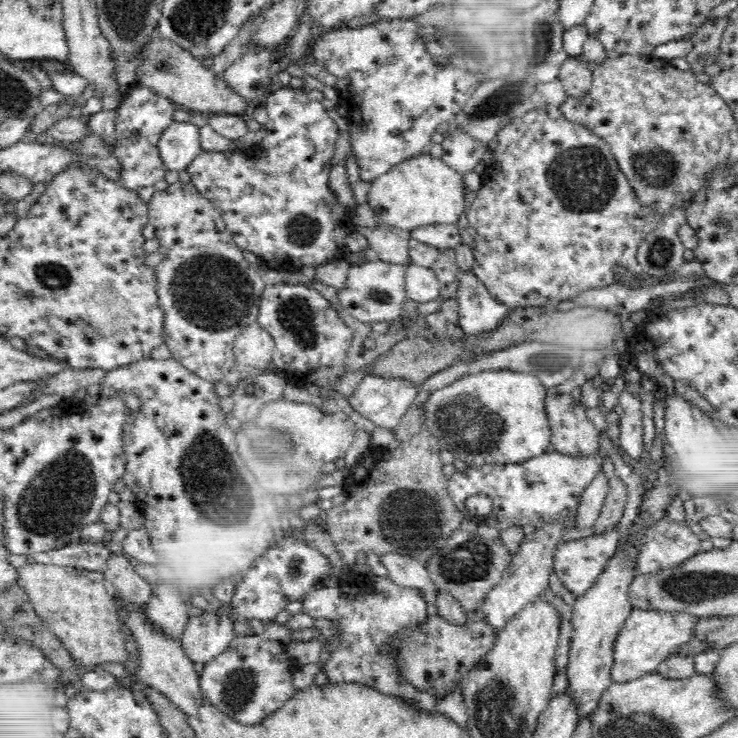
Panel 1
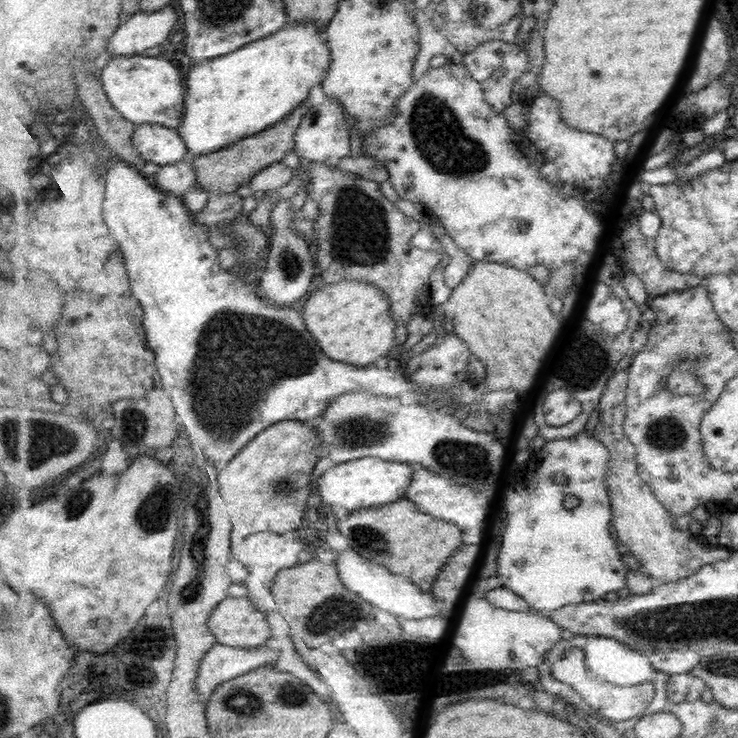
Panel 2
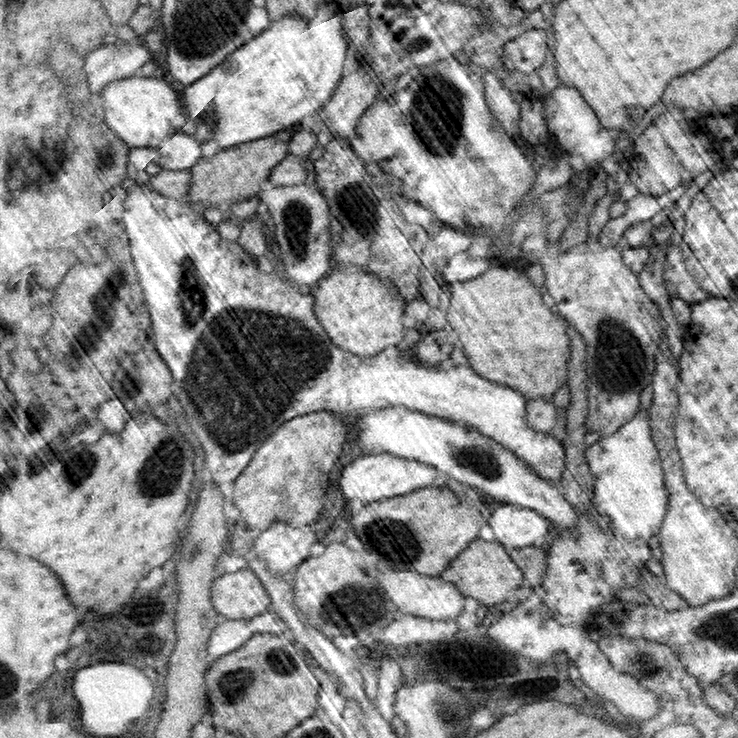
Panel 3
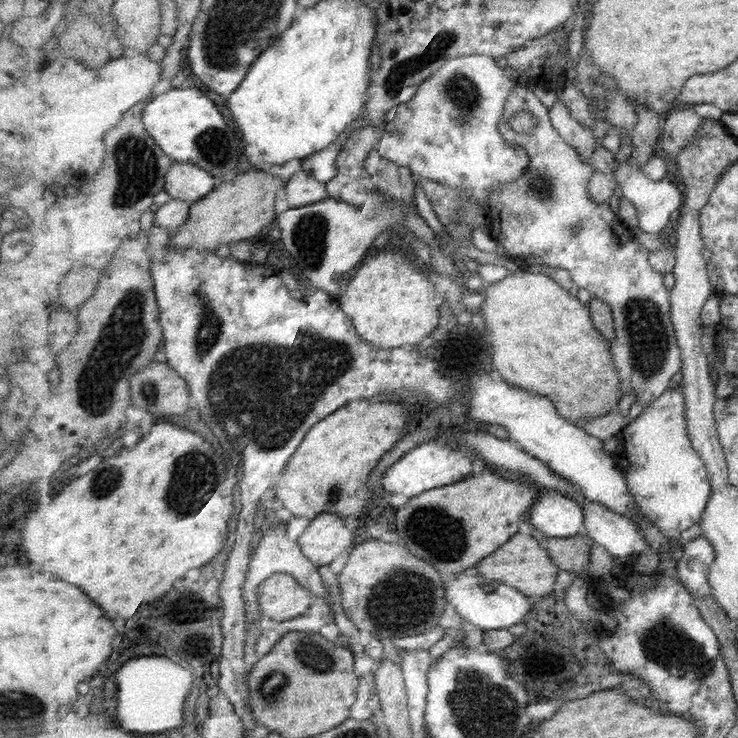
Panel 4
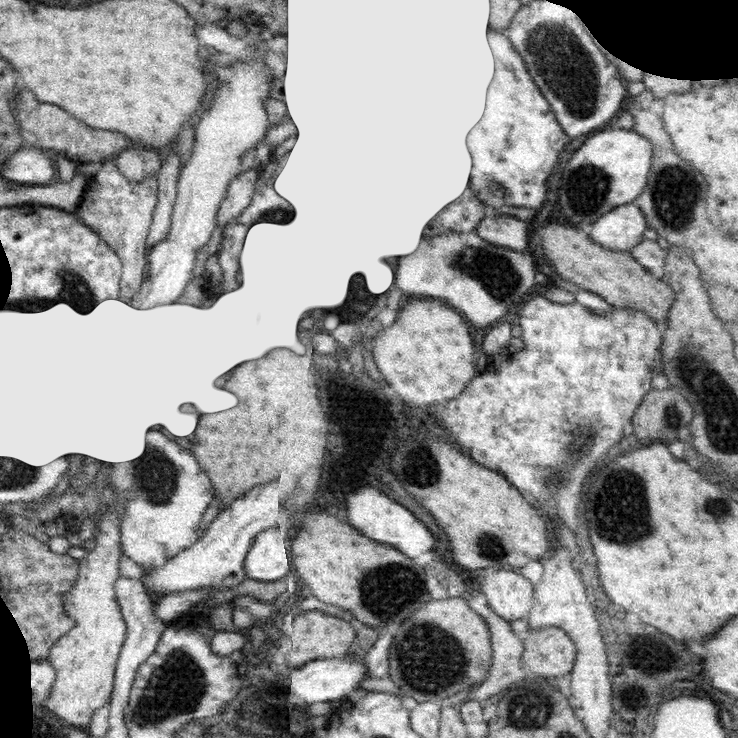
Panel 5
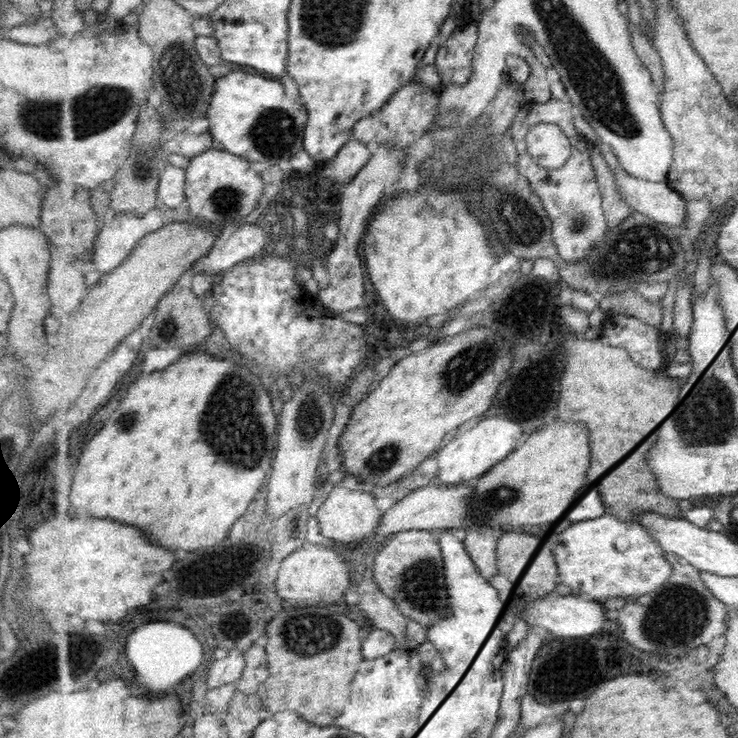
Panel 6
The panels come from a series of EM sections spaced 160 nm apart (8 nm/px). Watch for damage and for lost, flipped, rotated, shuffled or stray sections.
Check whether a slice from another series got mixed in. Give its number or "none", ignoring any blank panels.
1

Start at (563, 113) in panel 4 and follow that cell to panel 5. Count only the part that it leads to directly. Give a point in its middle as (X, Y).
(237, 197)

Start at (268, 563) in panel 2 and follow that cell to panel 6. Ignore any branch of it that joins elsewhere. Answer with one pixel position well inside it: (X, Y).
(348, 516)

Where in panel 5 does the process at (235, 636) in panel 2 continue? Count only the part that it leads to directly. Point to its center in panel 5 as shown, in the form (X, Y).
(546, 653)

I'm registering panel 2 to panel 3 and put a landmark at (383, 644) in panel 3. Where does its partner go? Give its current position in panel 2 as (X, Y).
(384, 648)

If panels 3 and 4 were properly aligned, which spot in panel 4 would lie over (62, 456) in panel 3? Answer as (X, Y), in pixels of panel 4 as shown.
(84, 486)

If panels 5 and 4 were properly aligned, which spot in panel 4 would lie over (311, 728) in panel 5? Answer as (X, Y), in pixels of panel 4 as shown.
(530, 655)

